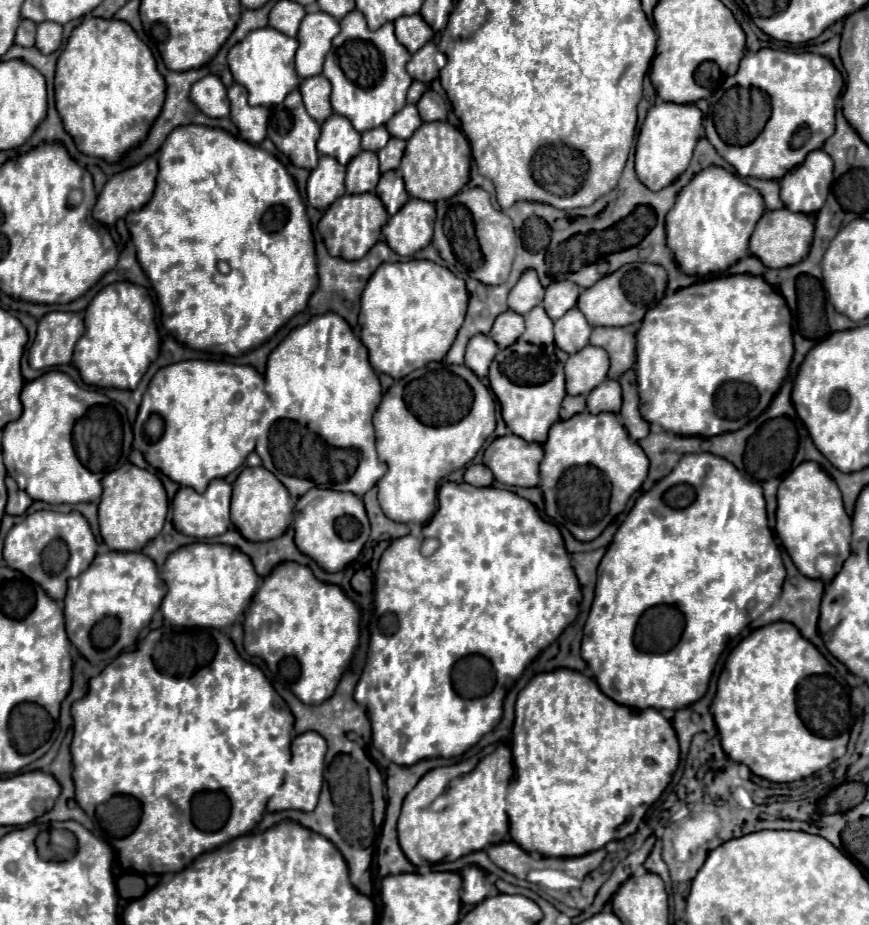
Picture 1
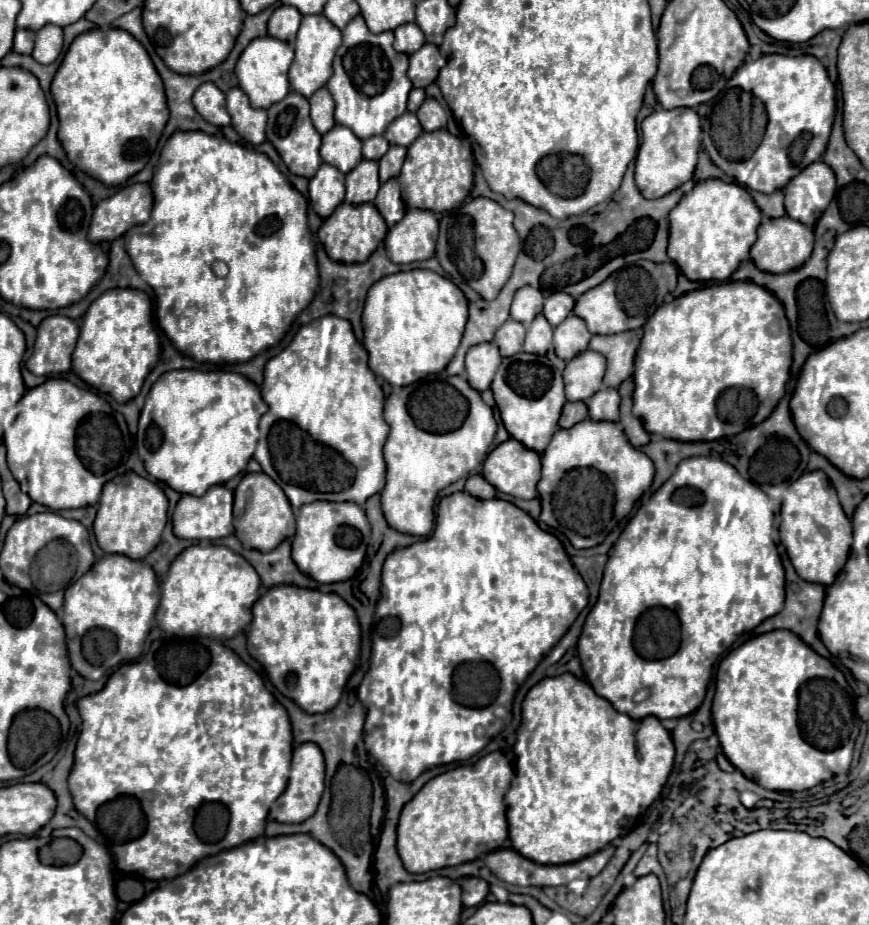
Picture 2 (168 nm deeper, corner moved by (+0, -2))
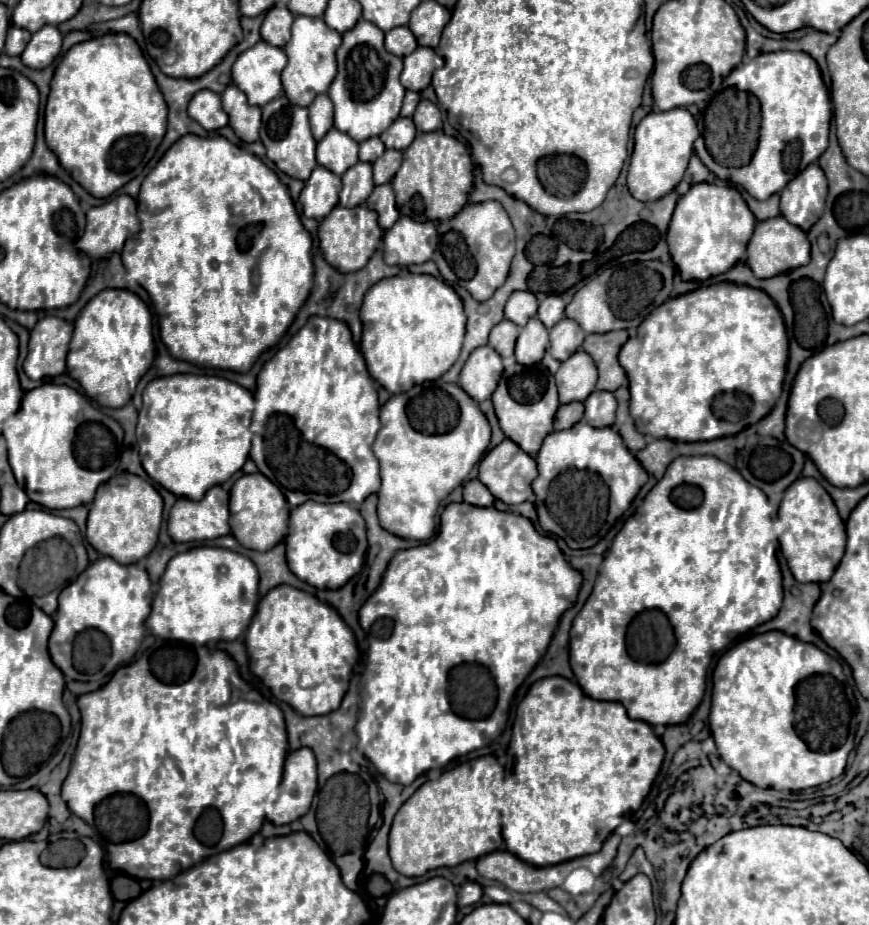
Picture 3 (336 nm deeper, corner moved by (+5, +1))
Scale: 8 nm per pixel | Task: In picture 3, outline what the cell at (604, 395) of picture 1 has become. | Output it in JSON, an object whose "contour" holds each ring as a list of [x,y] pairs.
{"contour":[[[595,390],[589,394],[585,404],[585,422],[591,426],[611,426],[615,422],[617,400],[611,392]]]}

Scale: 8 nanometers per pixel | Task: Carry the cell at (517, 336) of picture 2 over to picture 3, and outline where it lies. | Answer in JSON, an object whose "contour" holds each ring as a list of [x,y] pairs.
{"contour":[[[501,320],[489,334],[489,346],[495,348],[495,352],[503,358],[511,358],[519,330],[521,328],[517,324],[511,324],[511,320]]]}

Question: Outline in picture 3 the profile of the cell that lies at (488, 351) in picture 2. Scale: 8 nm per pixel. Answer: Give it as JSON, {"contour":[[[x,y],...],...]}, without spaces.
{"contour":[[[479,346],[467,358],[459,376],[459,386],[475,402],[483,402],[491,398],[491,392],[499,382],[499,372],[503,372],[501,356],[491,346]]]}

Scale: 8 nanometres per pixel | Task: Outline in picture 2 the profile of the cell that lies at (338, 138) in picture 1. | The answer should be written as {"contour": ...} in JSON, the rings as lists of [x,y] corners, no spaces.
{"contour":[[[336,125],[322,135],[320,157],[324,163],[348,173],[362,159],[362,141],[348,127]]]}

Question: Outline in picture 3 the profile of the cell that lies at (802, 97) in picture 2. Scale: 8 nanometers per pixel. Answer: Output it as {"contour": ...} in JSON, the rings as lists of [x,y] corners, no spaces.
{"contour":[[[787,50],[759,54],[757,58],[739,64],[723,82],[724,88],[734,86],[755,94],[761,104],[761,134],[751,162],[741,168],[725,168],[717,164],[707,152],[702,135],[694,142],[694,153],[721,180],[743,186],[757,200],[767,200],[825,152],[831,122],[829,92],[815,60],[805,52]]]}

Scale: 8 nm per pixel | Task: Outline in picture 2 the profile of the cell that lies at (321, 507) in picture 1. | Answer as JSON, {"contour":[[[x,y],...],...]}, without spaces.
{"contour":[[[314,501],[300,507],[296,535],[292,539],[292,559],[298,569],[318,583],[330,585],[354,577],[360,569],[370,539],[370,523],[356,503]]]}

